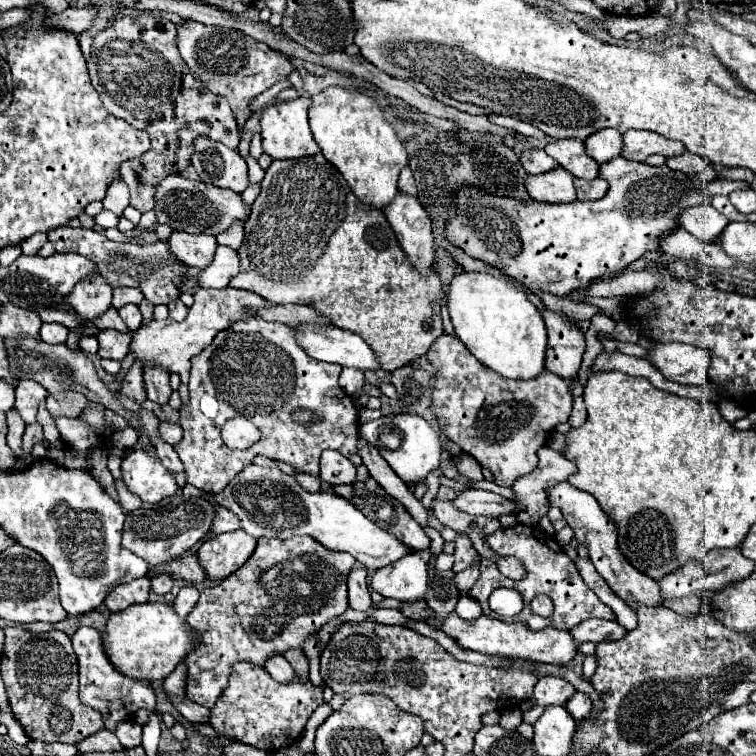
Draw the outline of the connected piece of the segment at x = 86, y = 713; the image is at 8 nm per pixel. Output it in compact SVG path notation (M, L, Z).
M10 626L4 628L6 634L6 646L2 652L2 678L6 684L6 692L10 698L10 708L14 718L22 724L24 732L30 740L42 740L42 742L66 742L66 744L78 744L80 740L88 738L90 734L104 728L102 714L78 698L78 664L76 654L72 648L70 638L60 630L50 632L30 632L22 626Z

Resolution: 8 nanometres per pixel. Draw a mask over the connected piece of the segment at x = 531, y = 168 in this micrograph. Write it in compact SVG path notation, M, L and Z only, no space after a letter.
M528 148L520 154L520 162L528 174L544 174L550 170L558 168L558 162L550 158L544 150L538 148Z

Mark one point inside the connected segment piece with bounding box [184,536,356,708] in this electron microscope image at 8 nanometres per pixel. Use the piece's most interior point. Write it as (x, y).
(288, 589)

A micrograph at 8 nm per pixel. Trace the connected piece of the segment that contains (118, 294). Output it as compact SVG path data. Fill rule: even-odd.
M116 288L114 298L112 298L112 306L122 308L124 304L140 304L142 300L144 300L144 296L142 296L140 288Z

